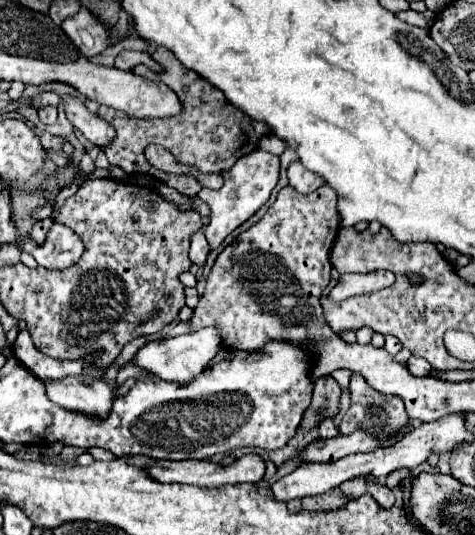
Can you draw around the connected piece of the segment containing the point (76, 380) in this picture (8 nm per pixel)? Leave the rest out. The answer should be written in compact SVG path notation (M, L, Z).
M87 374L65 376L59 380L43 380L47 398L63 408L75 408L79 412L91 412L95 416L107 416L113 404L113 388Z

